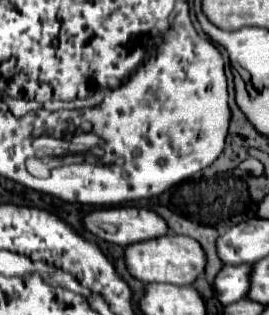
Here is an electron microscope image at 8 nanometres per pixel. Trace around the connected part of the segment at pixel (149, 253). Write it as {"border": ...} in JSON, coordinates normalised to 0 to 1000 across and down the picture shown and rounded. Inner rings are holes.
{"border":[[[628,740],[591,759],[494,771],[465,790],[465,829],[480,867],[532,898],[636,898],[636,905],[717,905],[762,867],[762,797],[755,784],[688,746]]]}

